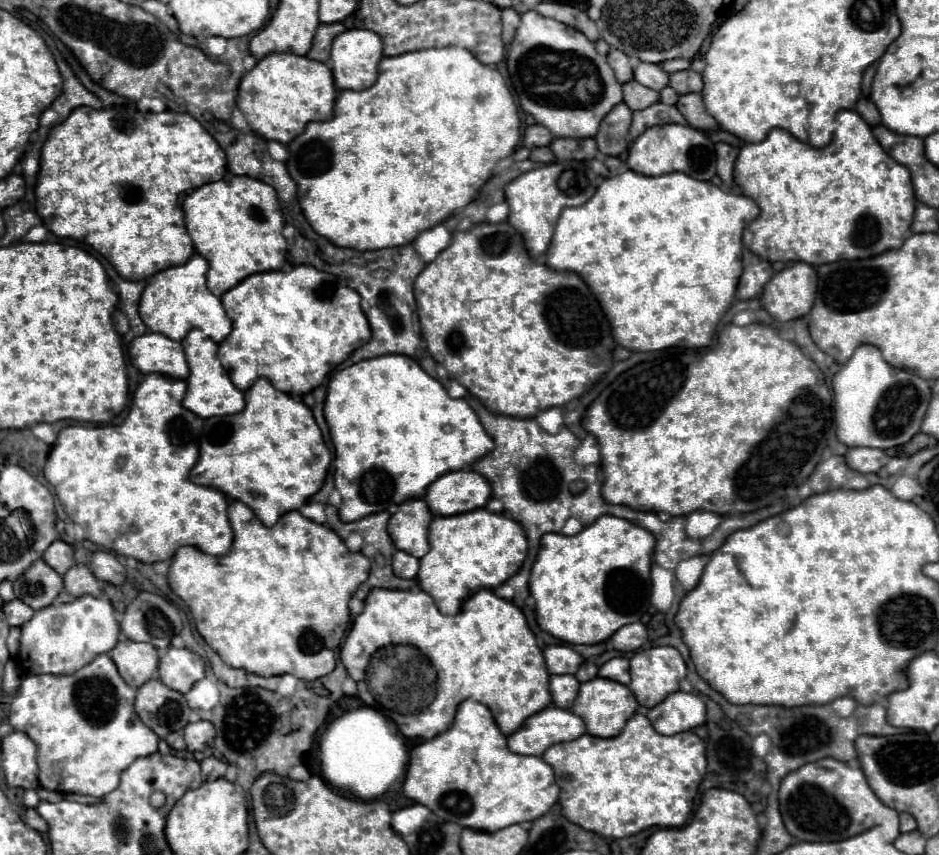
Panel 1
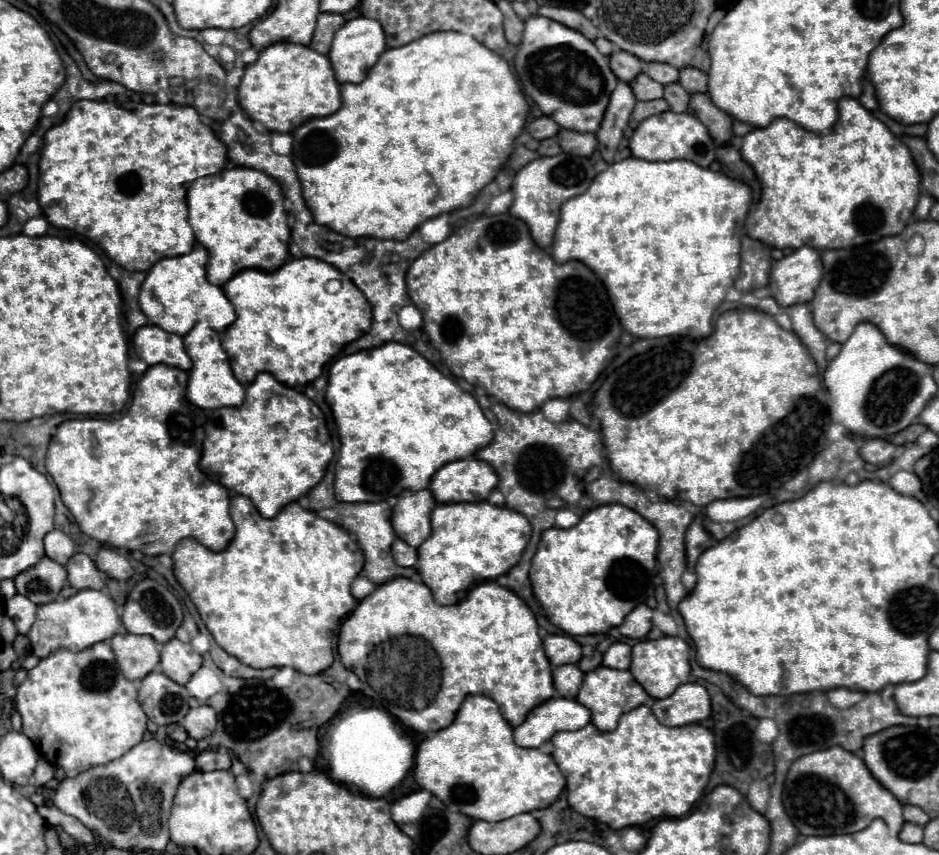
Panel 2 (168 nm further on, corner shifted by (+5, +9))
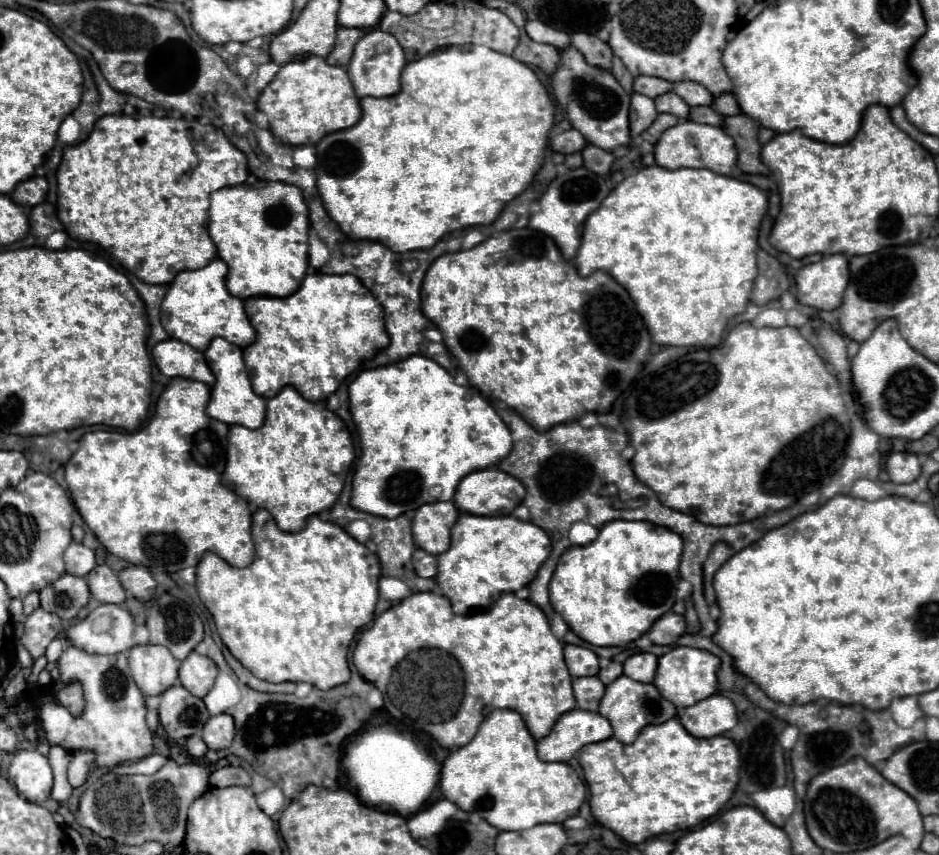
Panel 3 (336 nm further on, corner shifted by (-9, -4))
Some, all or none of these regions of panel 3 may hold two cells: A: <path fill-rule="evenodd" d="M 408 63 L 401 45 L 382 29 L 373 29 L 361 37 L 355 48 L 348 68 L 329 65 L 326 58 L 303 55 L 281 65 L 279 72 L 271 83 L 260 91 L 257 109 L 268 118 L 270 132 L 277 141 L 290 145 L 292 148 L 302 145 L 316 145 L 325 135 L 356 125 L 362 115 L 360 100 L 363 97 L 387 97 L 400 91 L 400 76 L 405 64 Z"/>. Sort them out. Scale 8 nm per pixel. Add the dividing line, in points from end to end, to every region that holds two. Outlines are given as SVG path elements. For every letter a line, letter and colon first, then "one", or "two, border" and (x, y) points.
A: two, border (346, 68), (354, 94), (360, 99)

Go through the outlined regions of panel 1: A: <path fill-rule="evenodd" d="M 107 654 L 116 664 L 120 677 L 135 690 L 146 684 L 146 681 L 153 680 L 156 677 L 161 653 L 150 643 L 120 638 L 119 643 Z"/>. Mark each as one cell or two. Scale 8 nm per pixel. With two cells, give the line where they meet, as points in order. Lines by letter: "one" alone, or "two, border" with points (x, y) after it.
A: one

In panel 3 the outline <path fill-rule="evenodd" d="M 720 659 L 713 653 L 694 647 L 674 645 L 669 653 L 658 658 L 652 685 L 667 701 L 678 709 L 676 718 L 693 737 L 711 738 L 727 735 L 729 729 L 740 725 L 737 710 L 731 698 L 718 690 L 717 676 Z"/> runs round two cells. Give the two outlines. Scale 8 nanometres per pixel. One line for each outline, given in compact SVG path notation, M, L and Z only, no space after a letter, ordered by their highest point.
M674 645L669 653L658 658L652 685L655 685L664 699L671 701L675 708L681 710L719 691L716 676L719 668L720 659L713 653L704 649Z
M721 691L681 708L676 718L691 736L698 738L727 735L729 729L740 725L734 702Z

